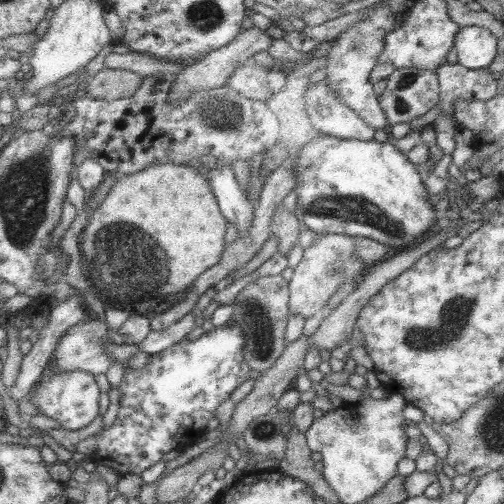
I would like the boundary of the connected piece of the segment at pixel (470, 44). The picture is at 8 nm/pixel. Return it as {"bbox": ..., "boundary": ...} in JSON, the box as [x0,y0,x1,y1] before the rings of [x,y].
{"bbox":[454,27,496,69],"boundary":[[[460,27],[454,36],[457,63],[470,69],[487,67],[496,55],[496,36],[478,27]]]}

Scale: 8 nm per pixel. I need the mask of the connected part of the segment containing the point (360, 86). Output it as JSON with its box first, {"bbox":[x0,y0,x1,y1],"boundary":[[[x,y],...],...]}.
{"bbox":[326,3,394,131],"boundary":[[[381,3],[375,4],[375,7],[368,16],[350,26],[345,32],[338,34],[333,38],[332,47],[328,51],[328,61],[326,67],[329,88],[337,95],[356,115],[365,121],[374,131],[383,129],[388,122],[383,110],[378,103],[378,97],[375,94],[368,76],[370,70],[376,65],[376,56],[381,52],[384,45],[384,34],[394,29],[394,15]]]}

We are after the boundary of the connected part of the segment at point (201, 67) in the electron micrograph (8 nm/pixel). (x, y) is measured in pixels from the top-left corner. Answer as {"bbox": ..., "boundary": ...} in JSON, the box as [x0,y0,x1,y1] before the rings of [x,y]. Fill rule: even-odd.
{"bbox":[166,27,272,101],"boundary":[[[251,27],[238,33],[238,35],[228,42],[225,46],[215,50],[210,50],[205,57],[200,58],[197,62],[189,62],[181,72],[178,72],[173,79],[166,100],[179,101],[185,100],[190,94],[198,90],[209,90],[226,84],[226,80],[233,74],[233,71],[243,65],[245,62],[251,61],[251,56],[256,52],[267,50],[272,36],[265,30]]]}

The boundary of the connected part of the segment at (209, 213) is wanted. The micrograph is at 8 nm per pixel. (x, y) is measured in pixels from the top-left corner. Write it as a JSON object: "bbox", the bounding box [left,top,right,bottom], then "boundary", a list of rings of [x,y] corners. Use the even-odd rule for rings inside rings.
{"bbox":[79,160,227,302],"boundary":[[[167,160],[152,162],[133,174],[115,174],[107,196],[90,214],[79,250],[89,270],[87,278],[101,294],[115,302],[139,302],[189,288],[205,268],[213,267],[220,260],[227,226],[207,179],[196,168]]]}

